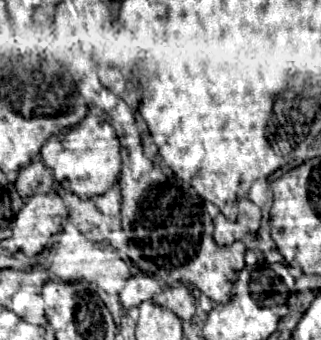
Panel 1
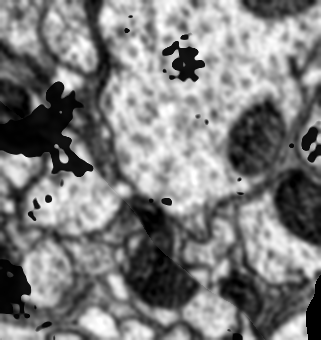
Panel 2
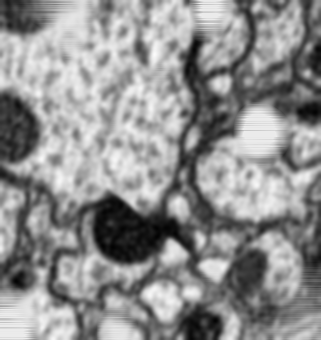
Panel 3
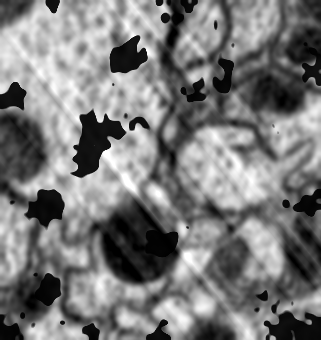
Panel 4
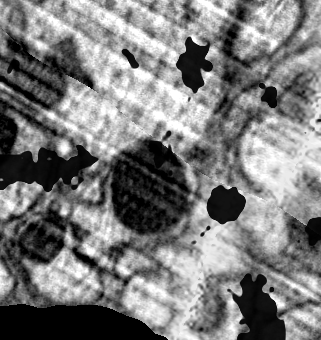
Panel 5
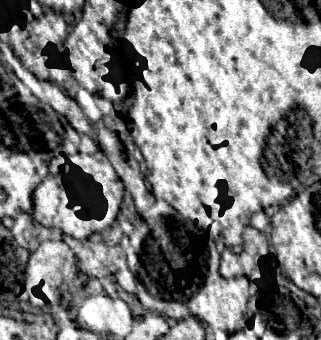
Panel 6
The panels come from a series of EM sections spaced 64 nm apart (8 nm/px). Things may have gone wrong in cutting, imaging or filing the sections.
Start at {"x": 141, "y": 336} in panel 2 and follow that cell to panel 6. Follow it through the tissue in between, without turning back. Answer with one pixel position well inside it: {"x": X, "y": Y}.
{"x": 147, "y": 328}

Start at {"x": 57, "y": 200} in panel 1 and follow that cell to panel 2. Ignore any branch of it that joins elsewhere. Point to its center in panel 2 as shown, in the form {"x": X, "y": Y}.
{"x": 46, "y": 272}

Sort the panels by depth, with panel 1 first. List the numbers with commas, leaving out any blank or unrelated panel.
1, 5, 6, 2, 4, 3

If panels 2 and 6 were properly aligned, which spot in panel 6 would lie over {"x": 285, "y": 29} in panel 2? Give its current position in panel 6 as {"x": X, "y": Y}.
{"x": 307, "y": 40}

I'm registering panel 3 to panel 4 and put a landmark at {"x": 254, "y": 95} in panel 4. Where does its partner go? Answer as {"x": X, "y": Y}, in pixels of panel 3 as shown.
{"x": 276, "y": 106}

